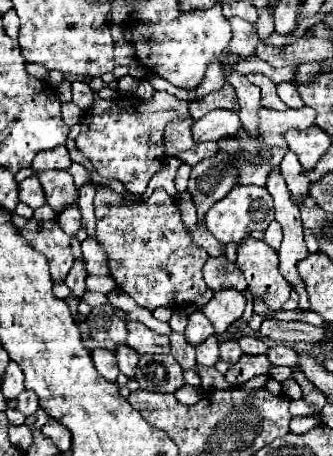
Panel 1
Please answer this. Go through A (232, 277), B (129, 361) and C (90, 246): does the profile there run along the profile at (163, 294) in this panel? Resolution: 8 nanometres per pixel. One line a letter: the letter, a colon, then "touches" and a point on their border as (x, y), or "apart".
A: touches (203, 275)
B: apart
C: touches (106, 256)

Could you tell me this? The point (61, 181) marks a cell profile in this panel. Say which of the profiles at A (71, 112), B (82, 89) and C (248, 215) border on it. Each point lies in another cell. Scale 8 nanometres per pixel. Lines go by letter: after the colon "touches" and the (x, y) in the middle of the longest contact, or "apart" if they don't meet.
A: apart
B: apart
C: apart

